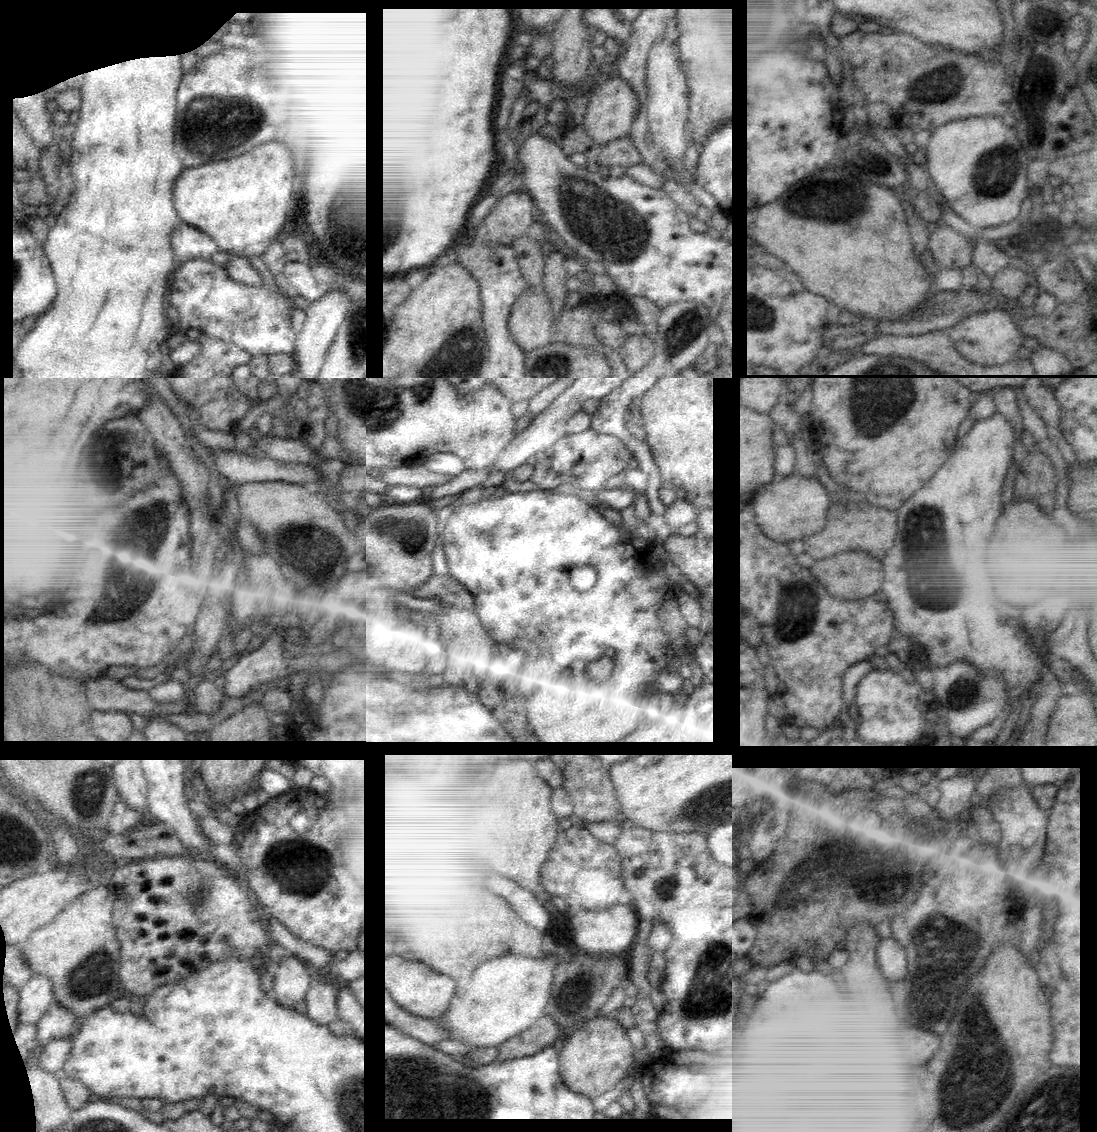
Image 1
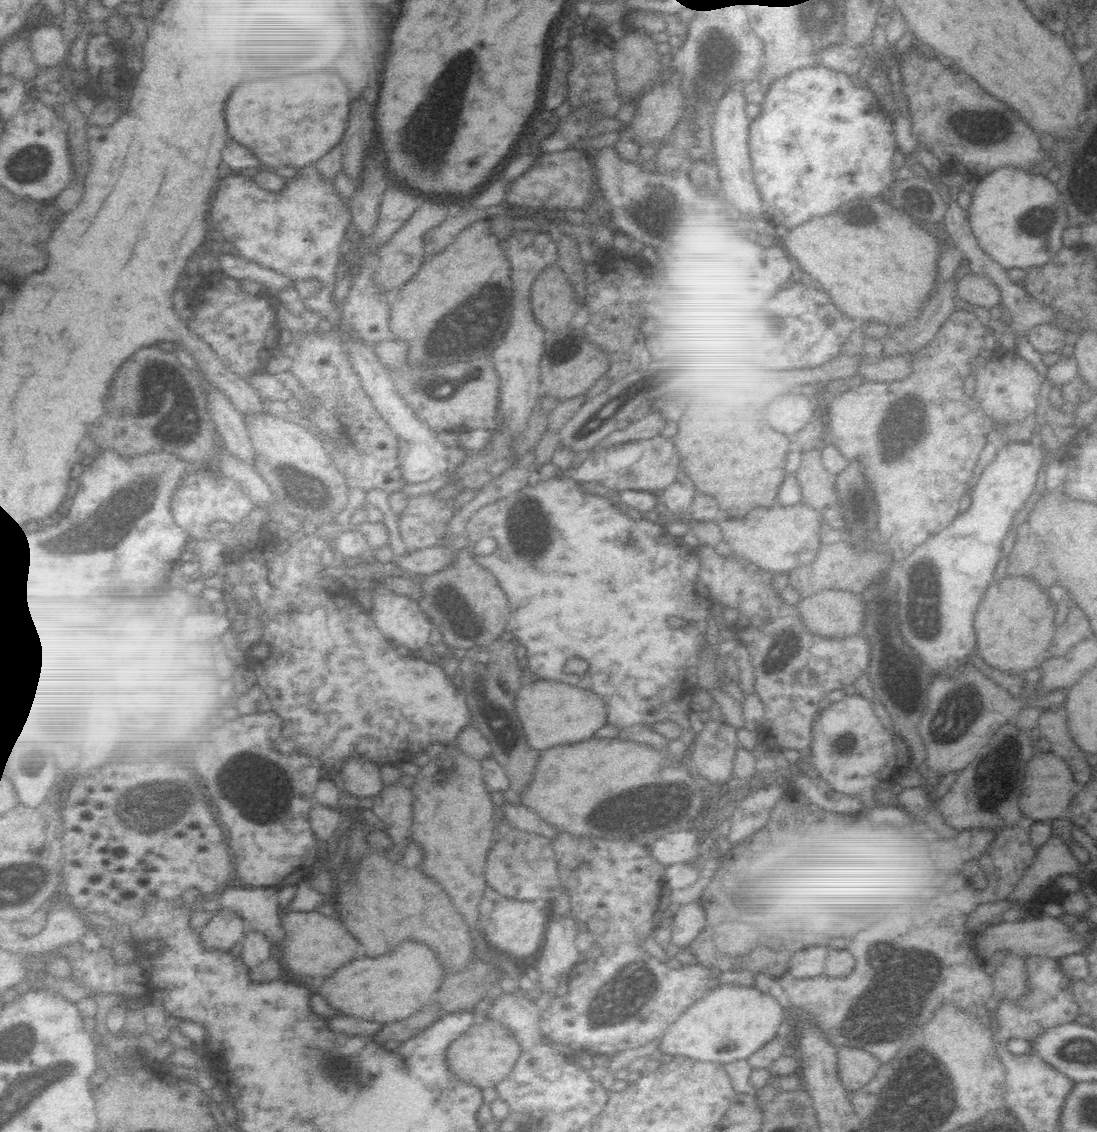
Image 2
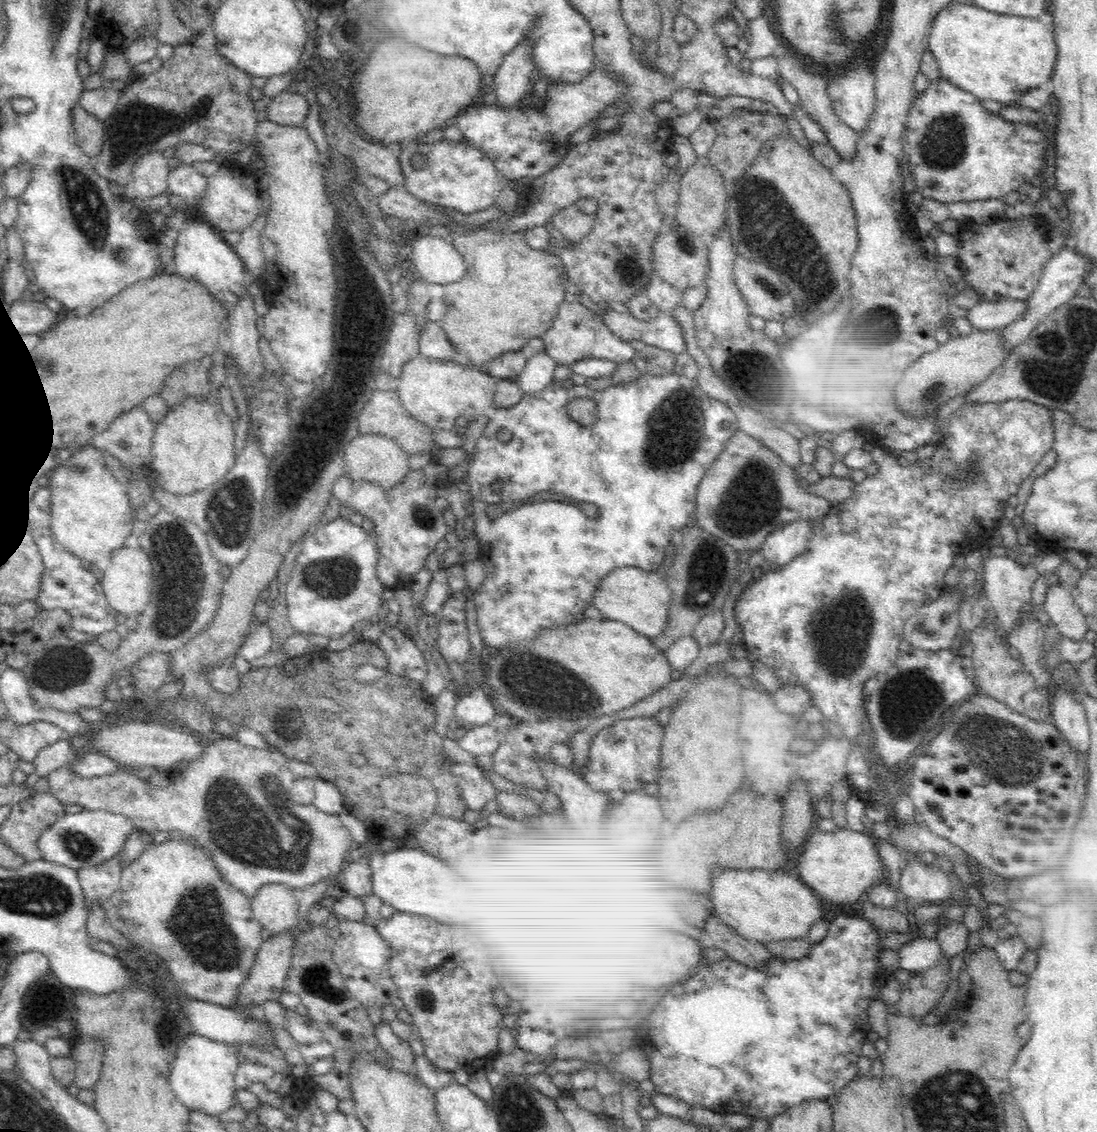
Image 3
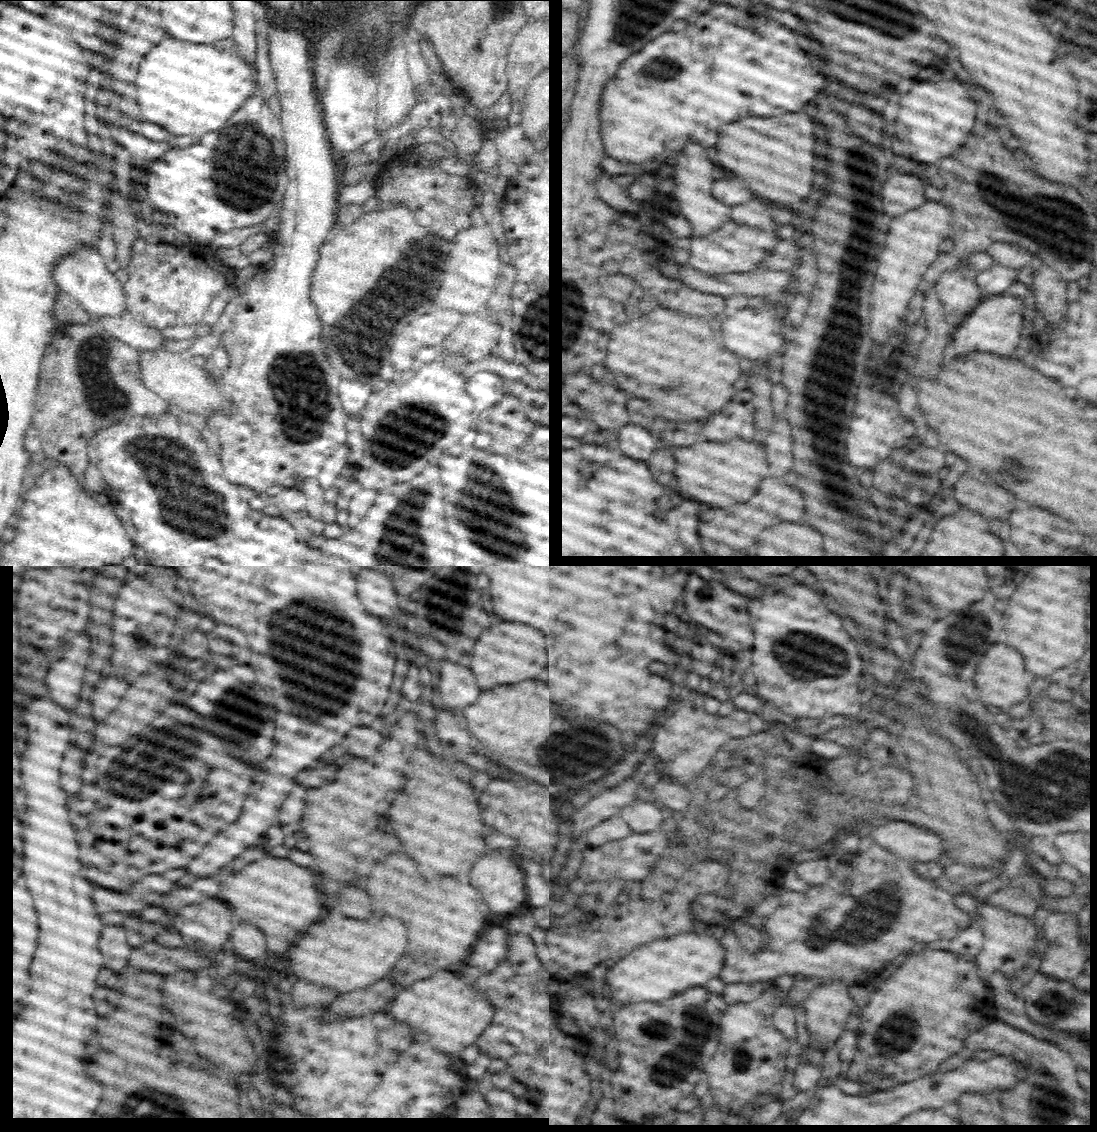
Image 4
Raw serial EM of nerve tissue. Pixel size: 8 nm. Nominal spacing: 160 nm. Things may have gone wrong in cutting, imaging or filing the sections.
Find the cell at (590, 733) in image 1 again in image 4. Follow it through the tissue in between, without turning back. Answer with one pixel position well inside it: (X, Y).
(506, 654)

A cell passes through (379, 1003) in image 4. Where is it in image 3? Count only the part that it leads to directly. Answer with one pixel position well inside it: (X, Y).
(749, 954)

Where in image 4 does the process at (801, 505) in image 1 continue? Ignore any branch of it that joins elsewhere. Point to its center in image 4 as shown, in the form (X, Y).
(720, 474)

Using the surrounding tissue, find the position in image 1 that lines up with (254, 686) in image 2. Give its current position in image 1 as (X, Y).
(280, 764)

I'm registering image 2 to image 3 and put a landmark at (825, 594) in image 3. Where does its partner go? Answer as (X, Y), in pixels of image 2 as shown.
(357, 683)

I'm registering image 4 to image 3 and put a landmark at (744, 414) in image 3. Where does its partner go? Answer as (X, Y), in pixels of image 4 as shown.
(417, 466)

